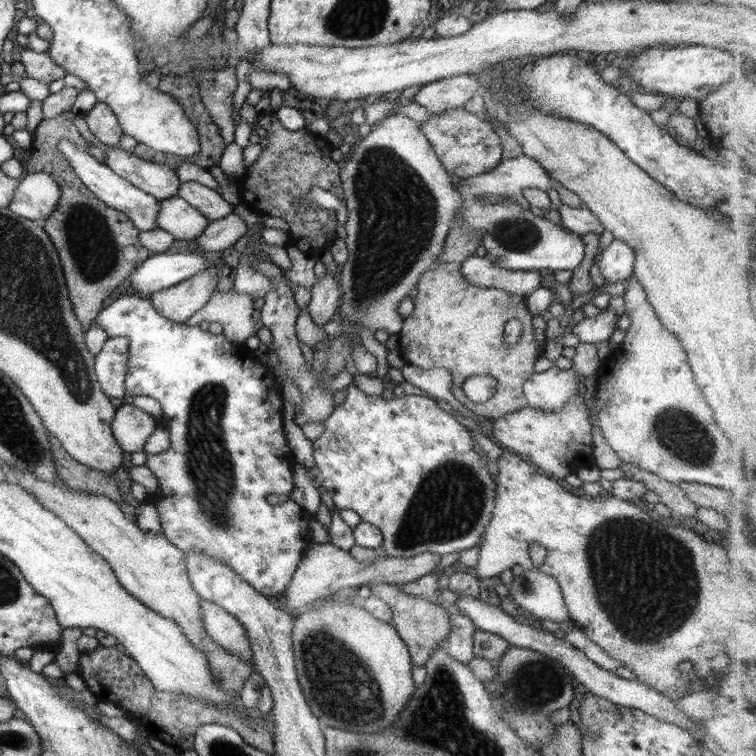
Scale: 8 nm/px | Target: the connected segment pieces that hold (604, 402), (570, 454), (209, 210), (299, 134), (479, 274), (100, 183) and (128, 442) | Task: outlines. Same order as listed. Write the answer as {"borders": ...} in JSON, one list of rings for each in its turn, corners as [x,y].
{"borders":[[[[634,278],[629,279],[623,299],[626,305],[625,314],[632,325],[626,330],[624,342],[602,362],[594,376],[597,417],[604,438],[622,463],[632,464],[640,470],[646,470],[648,474],[656,474],[672,484],[702,483],[731,491],[746,491],[749,486],[746,460],[736,462],[736,448],[730,448],[730,442],[712,418],[710,406],[700,396],[702,391],[694,382],[684,347],[676,339],[676,335],[664,329],[648,302],[646,291]]],[[[582,396],[572,397],[560,410],[547,412],[526,406],[492,420],[488,434],[504,450],[532,463],[542,474],[551,478],[577,475],[582,468],[597,467],[592,444],[591,420]]],[[[197,181],[182,182],[178,195],[199,210],[208,220],[218,220],[232,214],[233,206],[218,191]]],[[[272,112],[264,116],[263,124],[268,130],[268,144],[257,160],[238,178],[239,204],[254,216],[276,216],[288,224],[291,242],[302,252],[318,256],[337,238],[336,215],[320,208],[301,208],[299,198],[313,186],[321,186],[342,197],[342,183],[338,163],[330,157],[333,147],[324,136],[311,133],[308,128],[290,132]]],[[[476,254],[460,264],[460,274],[474,286],[502,289],[522,296],[532,294],[542,284],[539,271],[500,268],[497,261]]],[[[62,139],[58,143],[58,152],[68,161],[77,177],[84,183],[90,192],[110,208],[119,210],[128,215],[128,218],[136,225],[141,232],[156,228],[156,217],[159,209],[159,200],[151,194],[136,188],[131,182],[116,174],[106,163],[98,161],[85,150],[79,149],[73,142]]],[[[117,404],[111,429],[113,437],[125,453],[144,451],[146,439],[160,422],[133,404]]]]}

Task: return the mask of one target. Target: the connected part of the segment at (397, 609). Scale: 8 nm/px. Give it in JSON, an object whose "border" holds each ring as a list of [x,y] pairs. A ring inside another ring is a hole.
{"border":[[[368,583],[372,594],[382,599],[392,610],[392,625],[397,630],[398,636],[406,643],[412,662],[418,666],[425,666],[433,650],[446,644],[447,634],[450,632],[450,621],[446,606],[436,605],[426,599],[412,596],[402,592],[396,583]]]}

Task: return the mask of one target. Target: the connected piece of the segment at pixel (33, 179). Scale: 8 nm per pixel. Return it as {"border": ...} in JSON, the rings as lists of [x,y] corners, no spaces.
{"border":[[[27,173],[20,178],[19,187],[7,207],[18,216],[40,220],[55,211],[60,197],[60,187],[49,174]]]}

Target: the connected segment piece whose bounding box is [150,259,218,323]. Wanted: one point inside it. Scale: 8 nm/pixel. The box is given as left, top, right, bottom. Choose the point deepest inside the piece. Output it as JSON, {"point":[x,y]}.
{"point":[178,303]}

